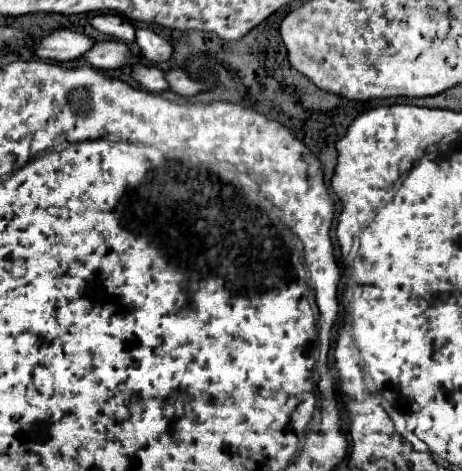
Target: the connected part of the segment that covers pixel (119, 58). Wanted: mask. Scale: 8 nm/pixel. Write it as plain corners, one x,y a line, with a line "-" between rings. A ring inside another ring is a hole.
107,40
107,42
97,42
83,58
95,68
115,70
115,68
121,68
129,56
131,56
131,50
127,48
127,44
119,40

